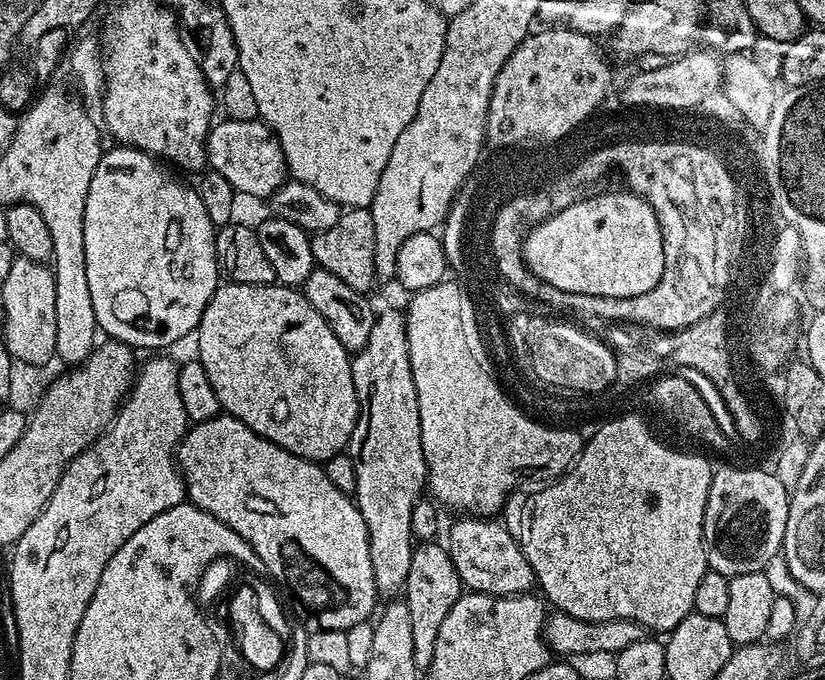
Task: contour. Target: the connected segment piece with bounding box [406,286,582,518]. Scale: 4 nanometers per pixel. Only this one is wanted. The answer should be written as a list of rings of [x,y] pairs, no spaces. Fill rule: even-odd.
[[[437,286],[417,292],[409,300],[412,301],[406,307],[406,334],[410,370],[414,374],[416,393],[420,396],[418,418],[422,454],[428,467],[427,491],[432,491],[431,495],[441,505],[444,503],[453,508],[456,514],[492,518],[503,509],[515,484],[524,484],[527,480],[544,482],[564,475],[580,455],[582,436],[576,428],[569,432],[544,432],[540,427],[522,422],[522,418],[504,404],[504,397],[496,392],[492,380],[488,380],[488,363],[478,349],[468,300],[459,297],[456,288]]]

